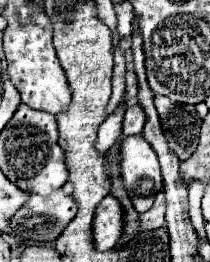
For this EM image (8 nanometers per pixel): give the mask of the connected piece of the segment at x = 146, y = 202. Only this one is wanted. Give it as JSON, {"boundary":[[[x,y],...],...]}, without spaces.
{"boundary":[[[125,136],[121,140],[121,166],[133,166],[133,206],[139,214],[147,212],[161,190],[157,154],[143,136]]]}

